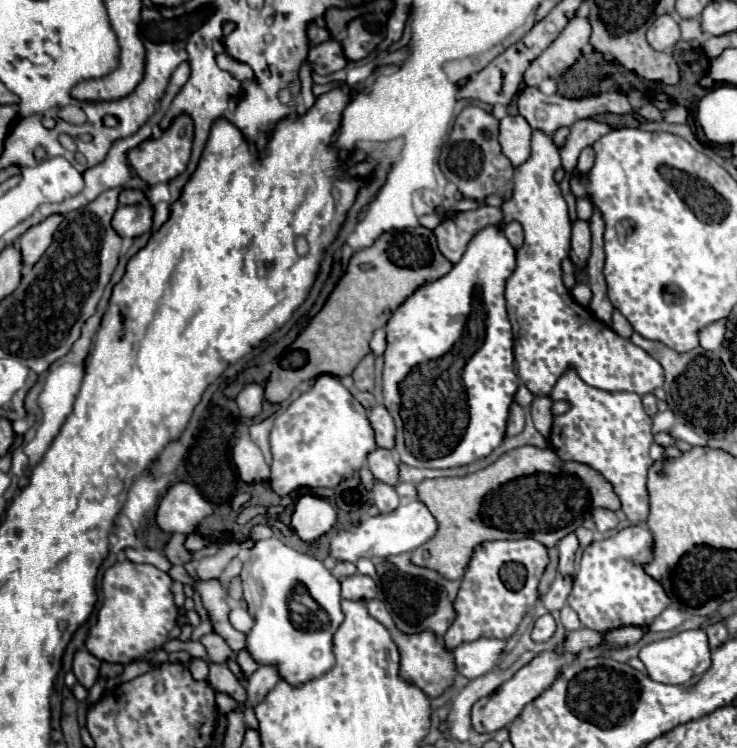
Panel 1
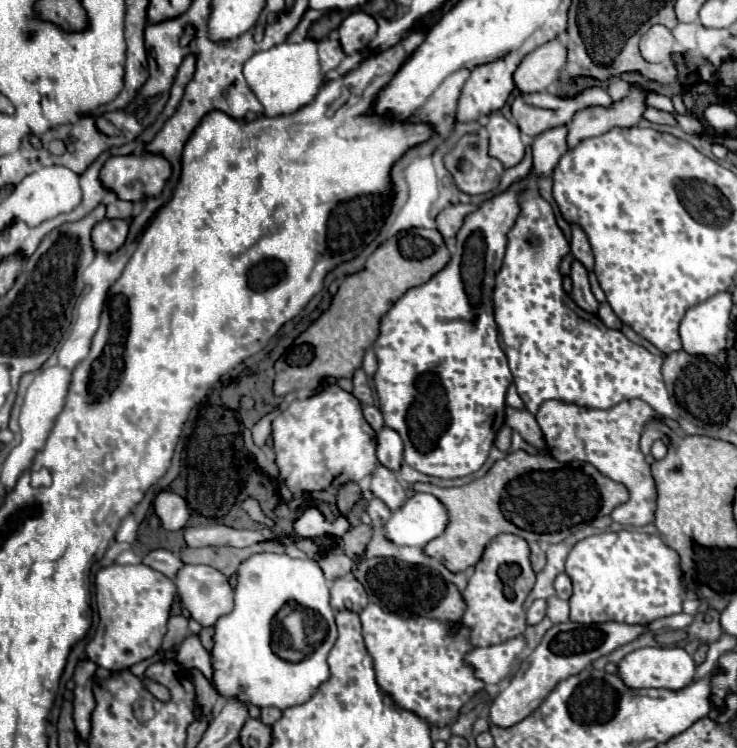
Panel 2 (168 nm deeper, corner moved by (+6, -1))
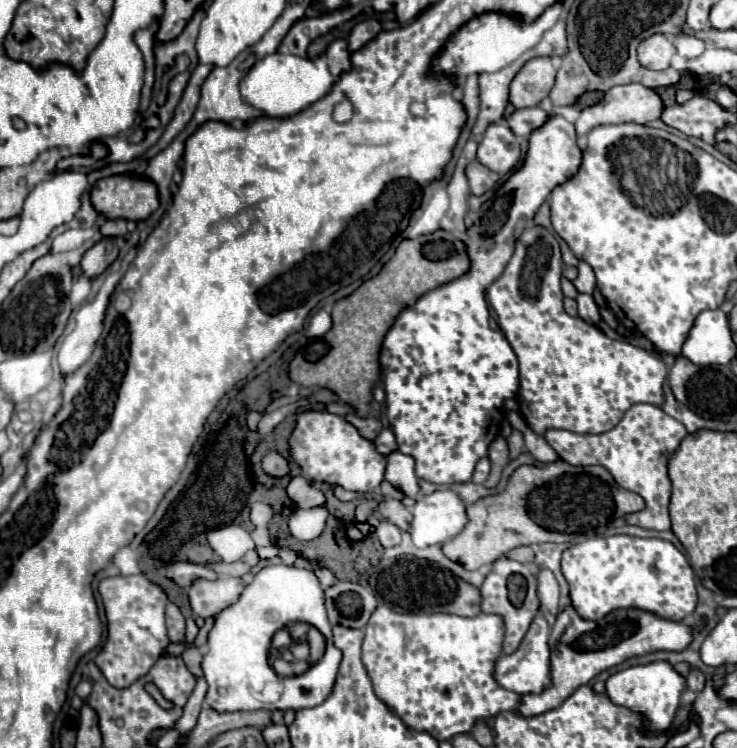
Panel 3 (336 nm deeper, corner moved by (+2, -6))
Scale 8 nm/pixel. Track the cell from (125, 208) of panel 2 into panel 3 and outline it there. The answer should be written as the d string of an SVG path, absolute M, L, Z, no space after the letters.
M118 218L118 220L106 220L100 228L102 236L126 236L128 230L126 230L126 220L124 218Z

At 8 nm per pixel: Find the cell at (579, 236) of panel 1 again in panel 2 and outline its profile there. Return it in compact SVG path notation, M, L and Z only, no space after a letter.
M578 261L572 263L572 293L570 297L576 301L576 305L588 313L596 313L598 311L598 301L594 299L592 291L590 291L590 283L588 283L588 273L586 269L582 269L582 265L578 265Z

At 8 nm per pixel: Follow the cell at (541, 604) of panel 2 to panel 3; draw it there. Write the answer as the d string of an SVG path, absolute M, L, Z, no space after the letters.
M536 616L532 626L526 632L526 638L522 640L522 646L510 656L500 656L494 666L494 680L516 694L528 694L528 692L542 692L550 684L550 650L548 650L548 636L550 628L544 616Z

